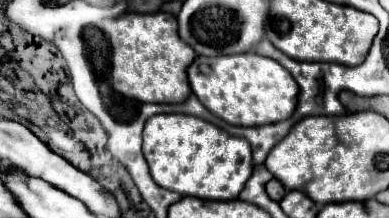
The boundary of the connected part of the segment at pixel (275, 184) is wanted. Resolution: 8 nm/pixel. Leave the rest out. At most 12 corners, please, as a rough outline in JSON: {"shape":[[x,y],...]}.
{"shape":[[271,179],[267,183],[267,195],[273,201],[285,197],[285,187]]}

